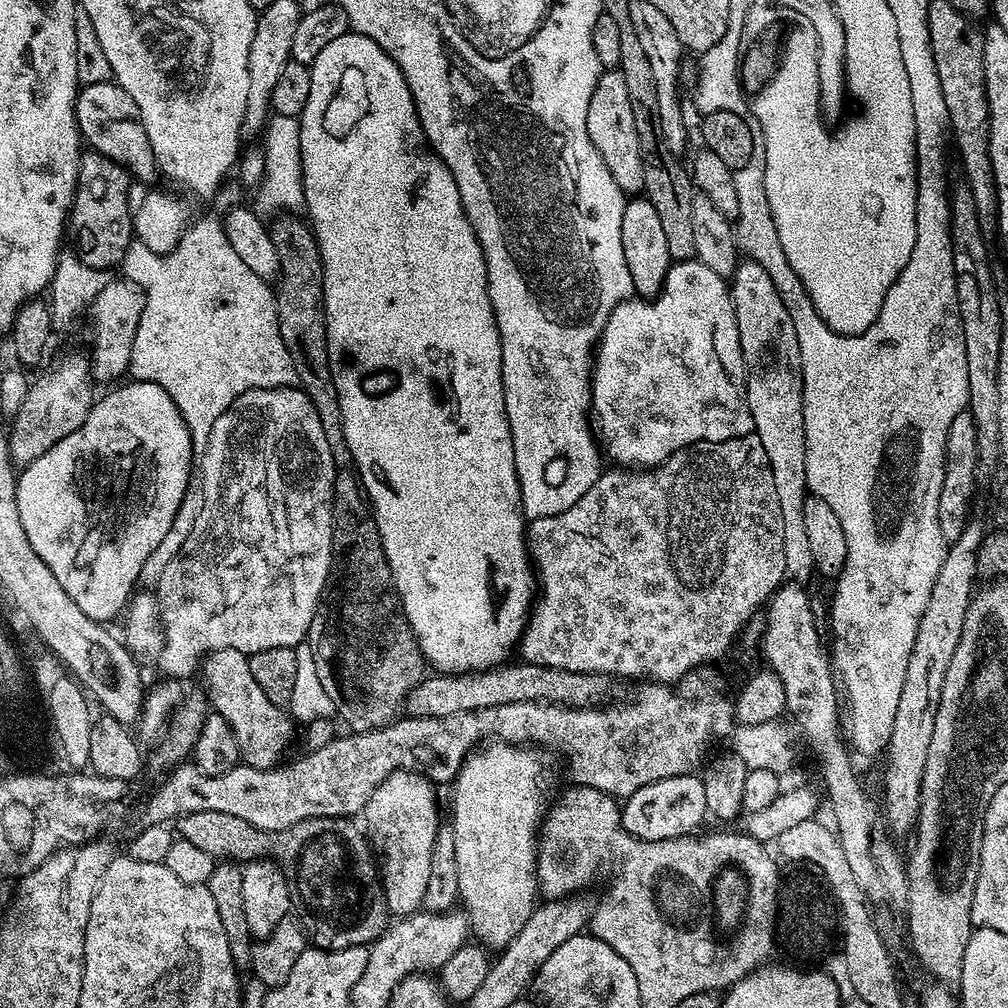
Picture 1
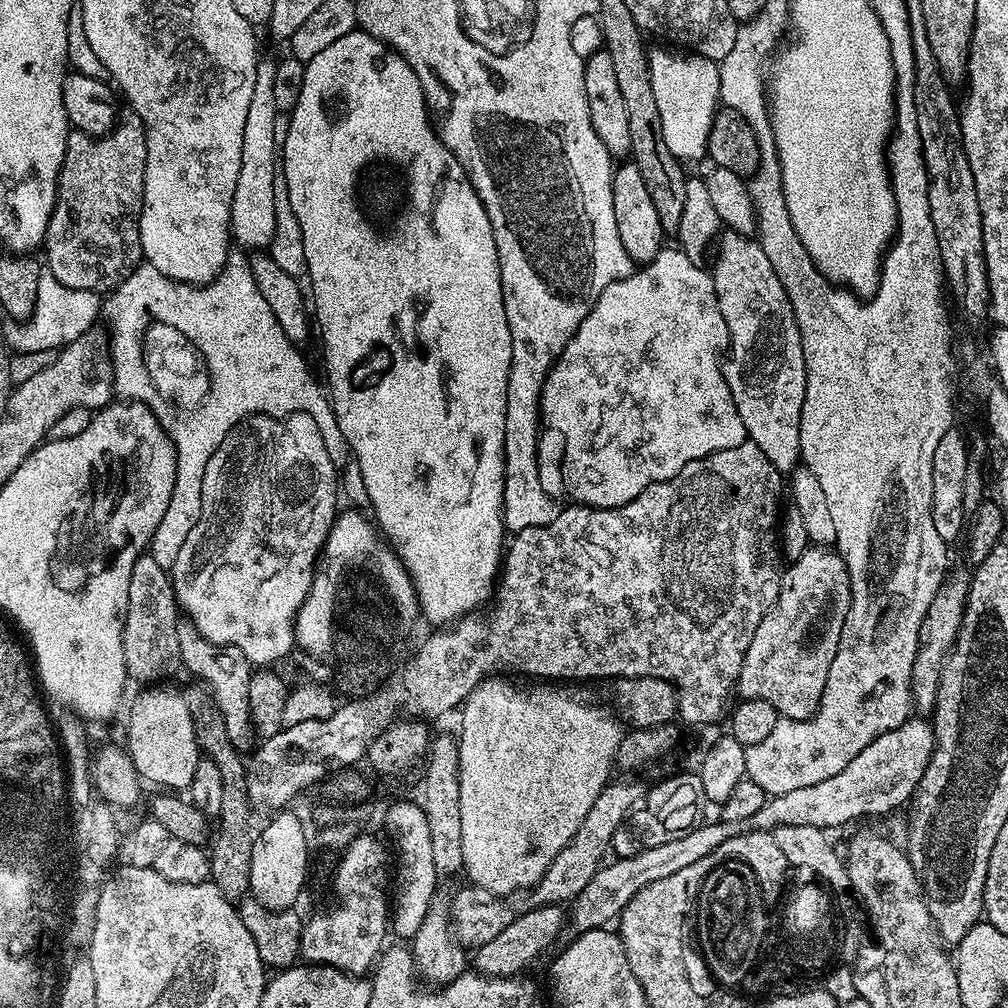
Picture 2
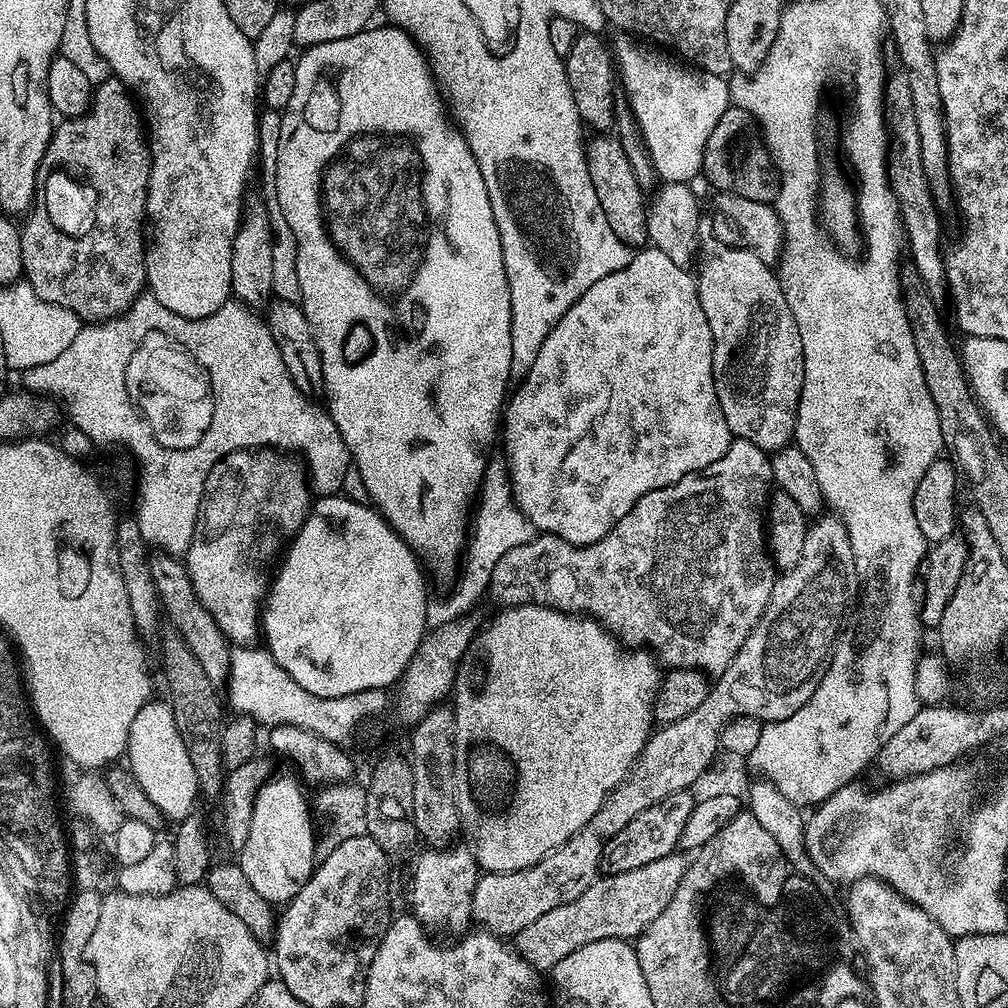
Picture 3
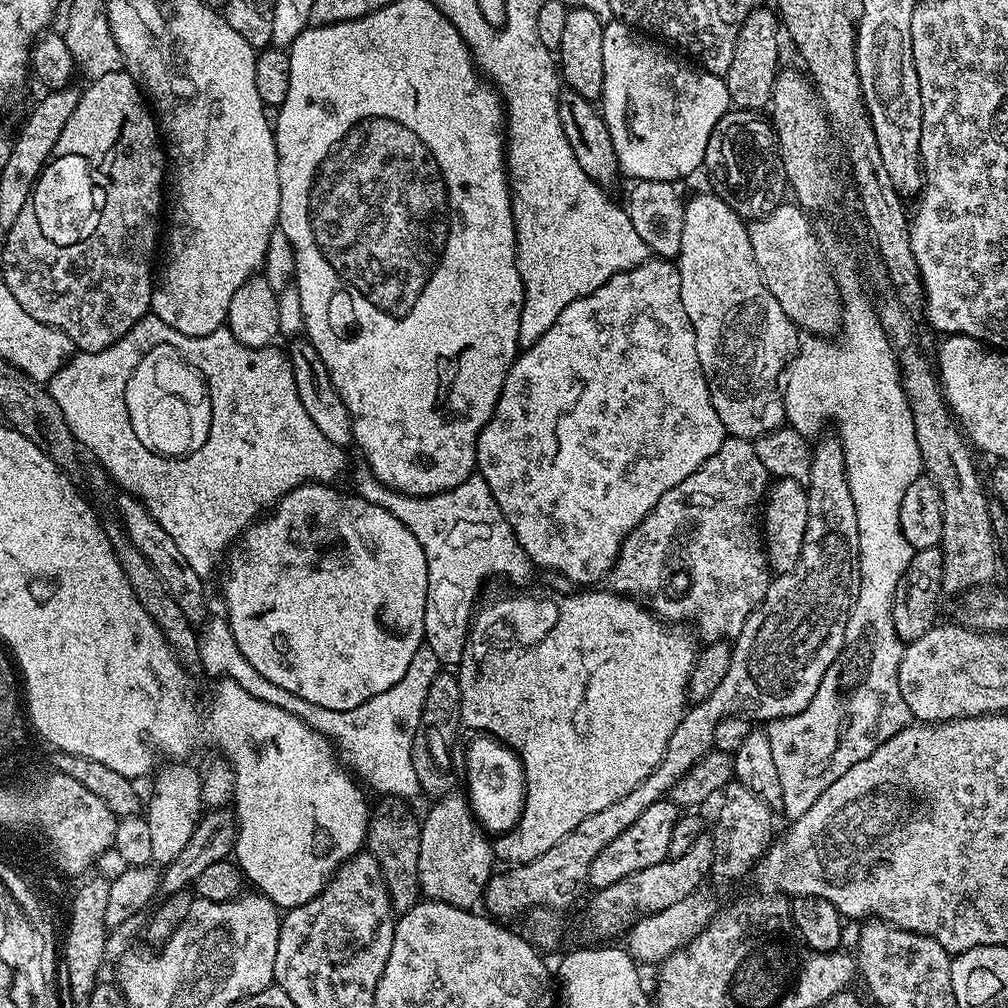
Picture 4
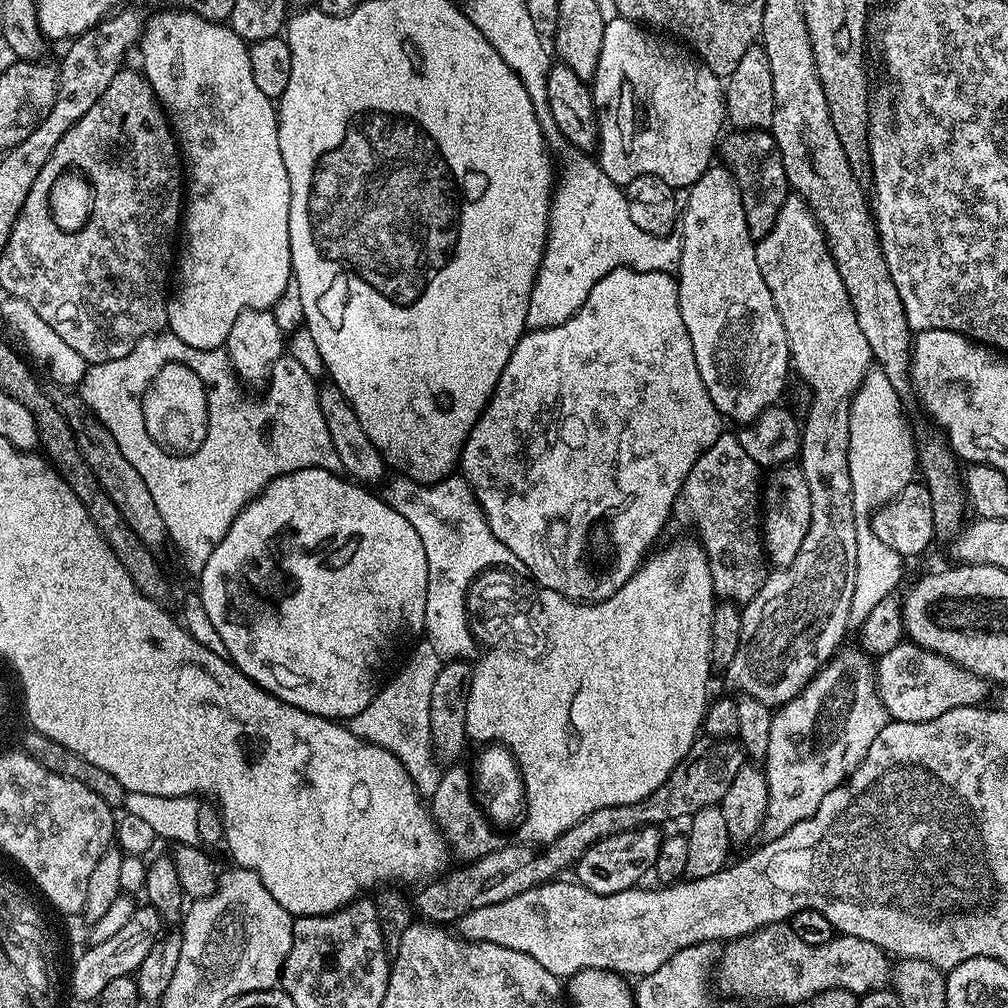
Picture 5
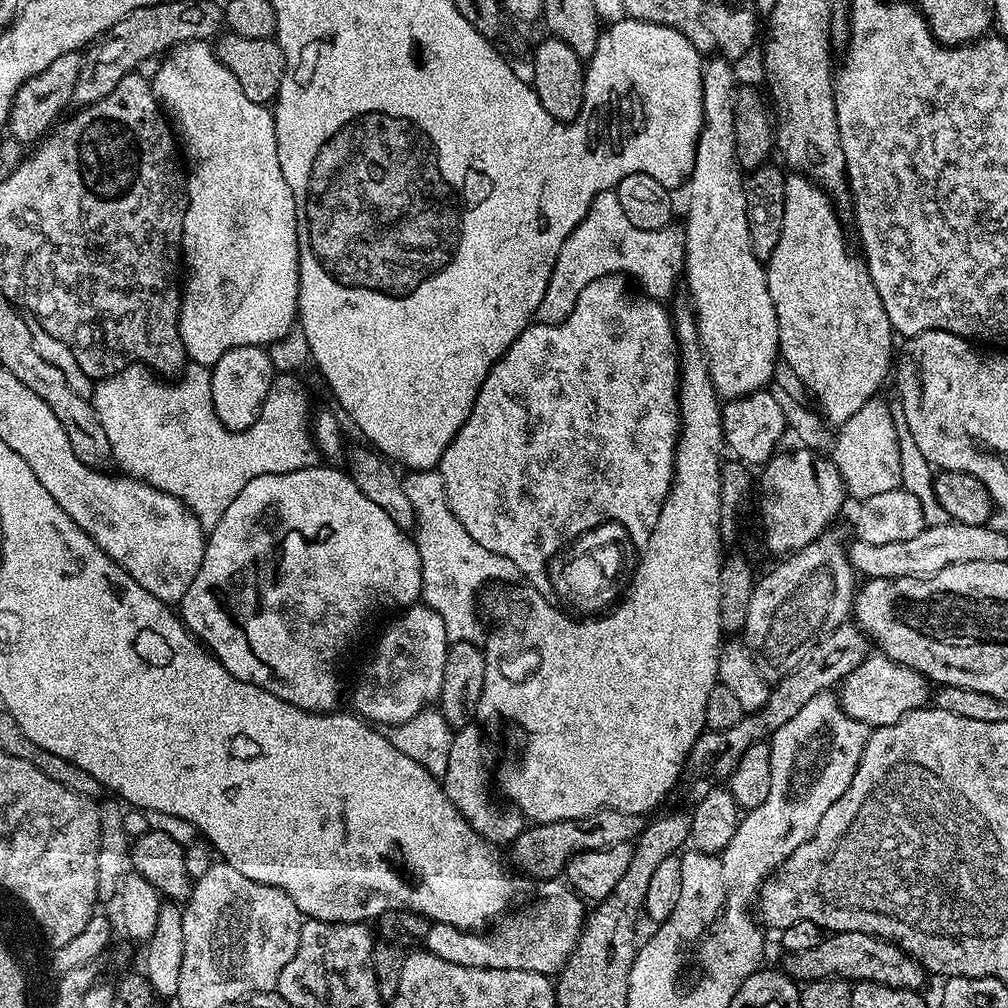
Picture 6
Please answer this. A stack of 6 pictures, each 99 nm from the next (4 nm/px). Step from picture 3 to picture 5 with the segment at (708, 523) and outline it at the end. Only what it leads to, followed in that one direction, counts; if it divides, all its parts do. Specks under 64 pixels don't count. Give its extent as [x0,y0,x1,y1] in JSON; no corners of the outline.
[672,431,770,606]

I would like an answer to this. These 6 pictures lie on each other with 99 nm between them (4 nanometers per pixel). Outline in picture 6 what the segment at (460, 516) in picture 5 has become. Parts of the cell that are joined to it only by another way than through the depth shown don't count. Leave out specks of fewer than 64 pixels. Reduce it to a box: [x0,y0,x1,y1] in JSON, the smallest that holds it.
[403,470,521,644]

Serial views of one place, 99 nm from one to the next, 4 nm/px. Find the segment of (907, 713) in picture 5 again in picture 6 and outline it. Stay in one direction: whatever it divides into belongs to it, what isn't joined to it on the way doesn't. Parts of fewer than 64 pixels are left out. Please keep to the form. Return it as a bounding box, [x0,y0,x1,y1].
[838,654,930,728]

